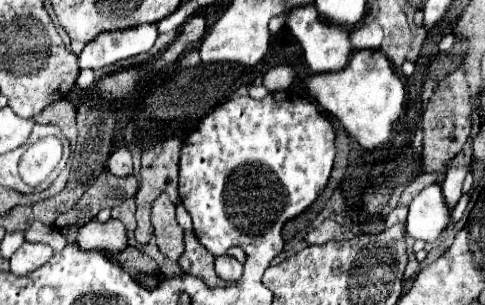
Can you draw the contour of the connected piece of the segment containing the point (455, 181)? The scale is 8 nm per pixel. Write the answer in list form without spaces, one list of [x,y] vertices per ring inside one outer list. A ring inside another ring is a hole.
[[[468,166],[452,168],[452,170],[446,174],[444,182],[440,184],[440,186],[442,186],[444,200],[446,200],[446,206],[448,206],[450,214],[454,212],[454,208],[456,208],[456,204],[458,204],[460,196],[462,196],[462,180],[464,180],[466,172],[468,172]]]

